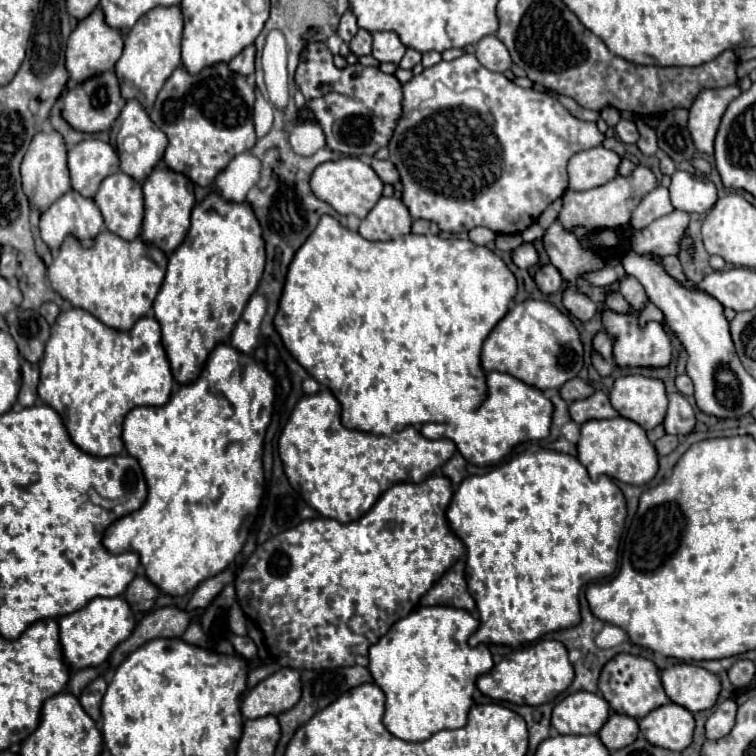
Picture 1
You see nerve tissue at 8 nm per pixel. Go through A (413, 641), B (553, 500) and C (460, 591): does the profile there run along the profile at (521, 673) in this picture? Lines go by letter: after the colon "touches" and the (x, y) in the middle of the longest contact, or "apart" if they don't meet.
A: touches (484, 673)
B: touches (527, 643)
C: apart

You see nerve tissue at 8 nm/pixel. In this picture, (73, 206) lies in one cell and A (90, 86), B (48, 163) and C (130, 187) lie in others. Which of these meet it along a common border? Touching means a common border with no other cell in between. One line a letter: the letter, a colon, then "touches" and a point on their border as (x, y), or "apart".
A: apart
B: touches (55, 200)
C: touches (100, 213)

